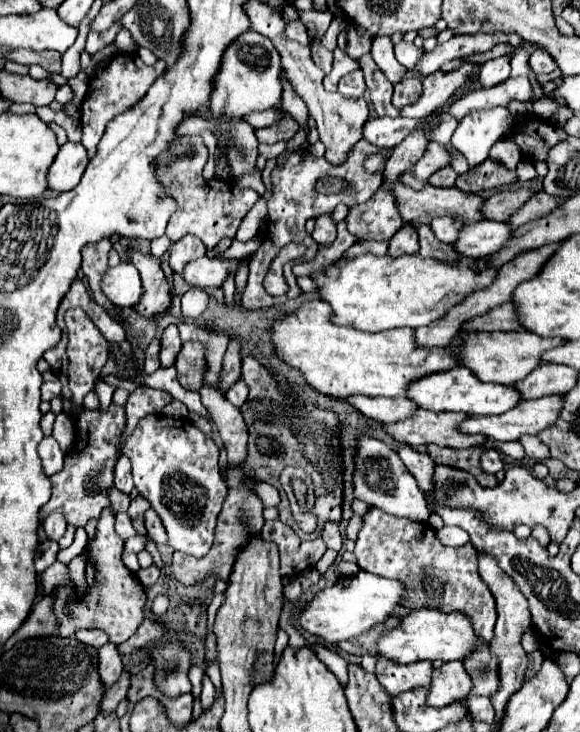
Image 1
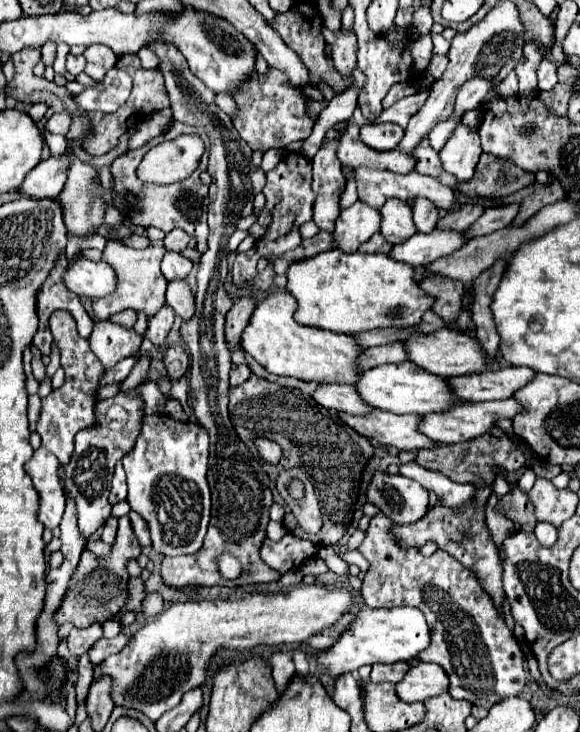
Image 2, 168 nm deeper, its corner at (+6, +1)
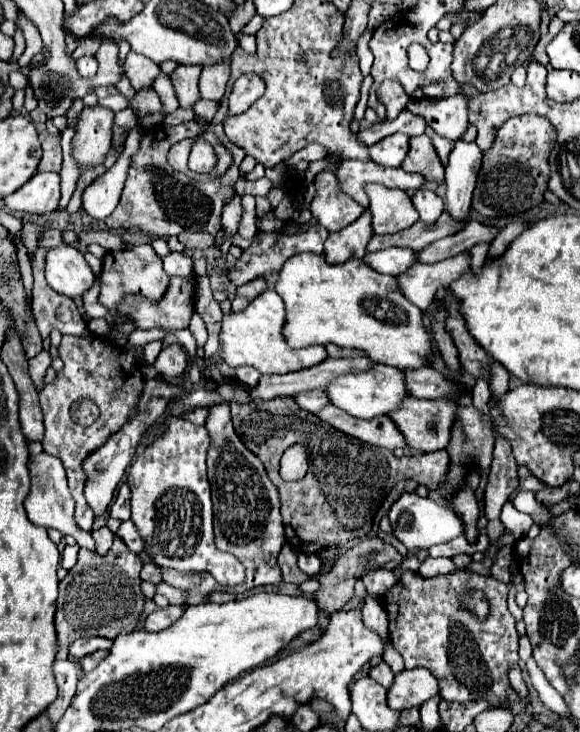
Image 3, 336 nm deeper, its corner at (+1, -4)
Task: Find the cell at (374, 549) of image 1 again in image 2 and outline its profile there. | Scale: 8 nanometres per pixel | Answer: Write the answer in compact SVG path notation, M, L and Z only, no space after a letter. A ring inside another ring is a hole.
M378 512L370 518L370 526L366 530L366 536L362 544L358 546L358 552L370 562L370 568L362 580L360 594L364 596L366 604L372 608L394 608L394 606L414 606L420 608L426 616L426 622L430 626L432 644L428 650L424 650L418 658L422 662L436 662L440 664L448 678L450 678L450 696L468 700L476 706L490 708L496 702L500 702L506 696L516 696L522 692L526 682L526 670L524 670L524 654L514 640L510 628L506 626L502 614L492 604L490 596L482 590L482 586L476 580L476 574L472 574L468 568L460 566L456 558L452 558L446 550L438 550L434 556L422 556L420 548L404 548L398 538L392 534L394 522Z

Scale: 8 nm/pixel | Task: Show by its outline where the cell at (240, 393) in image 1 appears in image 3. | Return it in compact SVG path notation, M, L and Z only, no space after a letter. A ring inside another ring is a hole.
M237 367L235 369L235 377L237 377L237 381L241 381L241 383L245 383L249 387L255 387L257 379L261 377L261 373L255 367Z

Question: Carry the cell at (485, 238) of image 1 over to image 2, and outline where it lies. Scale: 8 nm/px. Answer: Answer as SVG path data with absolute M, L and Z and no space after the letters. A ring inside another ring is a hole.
M434 230L430 234L416 232L412 238L408 238L408 242L394 246L390 256L394 260L408 262L410 266L418 268L428 262L434 262L436 258L454 254L468 240L470 238L464 232L456 232L456 230Z

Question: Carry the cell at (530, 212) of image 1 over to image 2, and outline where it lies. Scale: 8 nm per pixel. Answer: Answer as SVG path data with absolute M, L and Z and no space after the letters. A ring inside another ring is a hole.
M514 202L514 204L506 204L506 206L496 206L496 208L488 208L478 222L474 222L466 236L468 238L476 238L476 236L484 236L484 234L490 234L490 232L496 232L504 226L508 226L514 218L516 218L516 210L520 208L520 202Z

